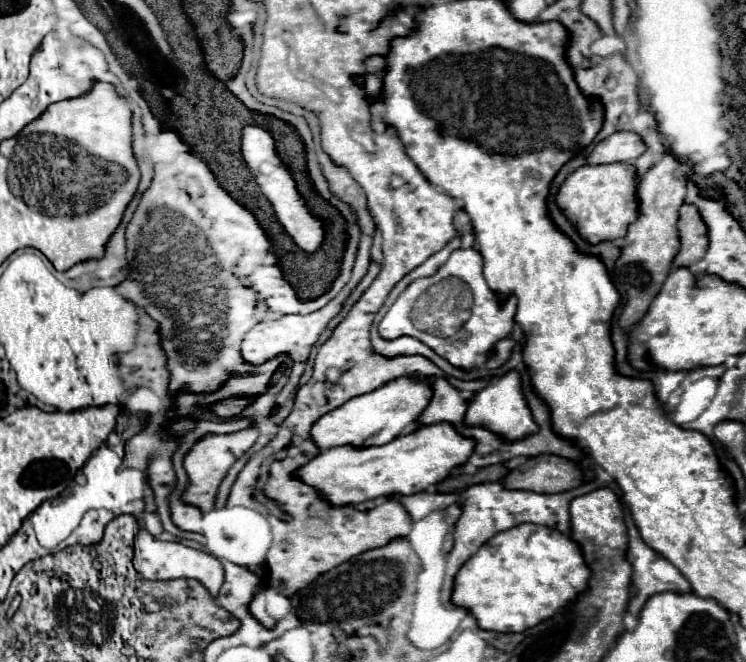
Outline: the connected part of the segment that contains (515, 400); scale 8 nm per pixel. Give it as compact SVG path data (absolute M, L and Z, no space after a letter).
M510 370L508 374L500 376L496 382L488 384L486 388L482 388L480 392L474 394L470 408L466 412L466 424L468 426L486 426L498 434L502 434L506 440L518 440L524 438L528 432L536 432L538 426L532 418L532 412L528 410L528 402L524 398L522 392L522 384L520 384L520 372Z

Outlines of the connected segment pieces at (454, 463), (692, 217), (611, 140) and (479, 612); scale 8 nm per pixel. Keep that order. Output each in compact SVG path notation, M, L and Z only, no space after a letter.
M450 422L422 424L416 430L394 438L384 446L334 446L320 452L302 466L296 476L314 486L334 506L358 504L384 494L416 494L430 490L450 476L452 470L464 466L472 456L472 438L464 438Z
M682 204L680 208L680 252L674 258L674 268L680 266L692 266L700 258L704 258L708 250L708 226L704 226L704 220L700 218L700 212L692 204Z
M616 132L594 146L592 154L586 158L588 164L612 164L630 162L646 152L646 142L636 132Z
M520 524L496 534L456 574L452 602L468 608L482 630L524 632L552 618L588 586L588 566L570 536L548 526Z

